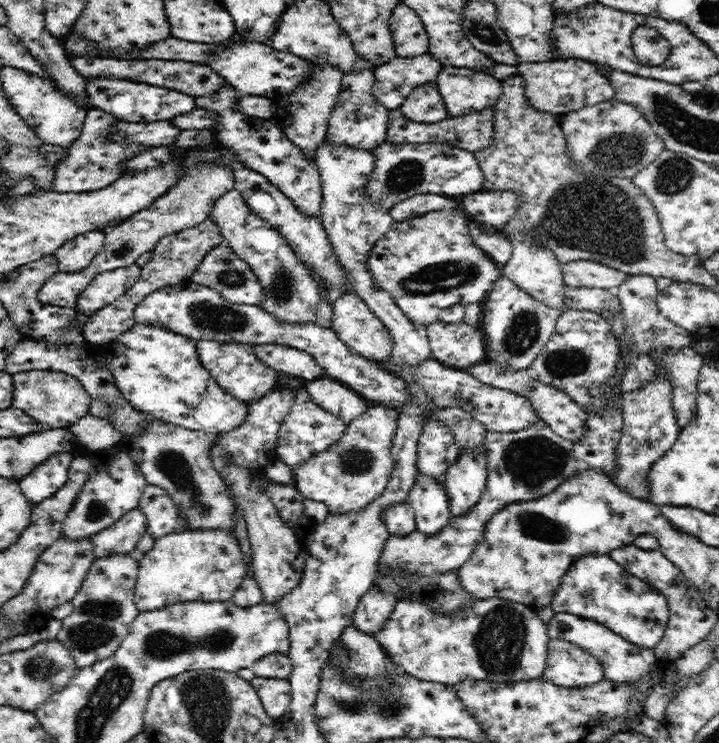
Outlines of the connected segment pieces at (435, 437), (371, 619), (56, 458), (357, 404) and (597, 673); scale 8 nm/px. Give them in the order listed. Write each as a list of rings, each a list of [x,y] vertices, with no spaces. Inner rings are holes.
[[[428,419],[423,426],[422,434],[418,437],[417,467],[420,475],[427,479],[438,480],[444,478],[446,470],[452,466],[459,457],[458,443],[454,442],[454,435],[442,426],[442,423]]]
[[[377,583],[372,584],[360,598],[351,624],[366,634],[374,635],[382,624],[386,624],[398,601],[399,597],[393,592],[386,592]]]
[[[63,452],[52,455],[19,481],[22,494],[32,503],[38,504],[50,498],[66,484],[70,462],[77,453]]]
[[[330,376],[305,381],[304,387],[320,408],[335,414],[346,424],[350,424],[351,420],[366,412],[371,405],[355,390]]]
[[[549,638],[543,677],[566,688],[585,688],[605,679],[602,663],[588,650],[561,638]]]

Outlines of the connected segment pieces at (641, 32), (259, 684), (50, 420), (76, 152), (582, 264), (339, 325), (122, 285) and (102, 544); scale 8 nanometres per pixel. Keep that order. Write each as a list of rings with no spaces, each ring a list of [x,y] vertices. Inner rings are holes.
[[[640,24],[634,28],[631,43],[636,61],[642,65],[658,66],[670,56],[670,43],[649,24]]]
[[[256,676],[251,686],[257,691],[266,715],[276,720],[286,713],[292,700],[291,685],[287,679]]]
[[[29,370],[12,375],[12,382],[12,406],[24,411],[42,428],[69,428],[89,413],[92,397],[72,375],[60,371]]]
[[[88,109],[80,136],[66,148],[66,156],[58,162],[53,178],[53,190],[56,192],[90,192],[110,186],[125,167],[126,162],[134,155],[149,150],[149,145],[134,144],[133,141],[121,140],[112,135],[118,117],[102,109]]]
[[[576,260],[564,265],[563,280],[572,288],[616,289],[629,278],[627,274],[592,260]]]
[[[354,292],[342,294],[333,303],[332,328],[340,340],[350,349],[368,360],[388,360],[393,348],[393,337],[386,325],[370,310],[370,307]]]
[[[136,264],[102,272],[78,297],[76,307],[81,308],[81,312],[93,314],[122,296],[140,276],[141,268]]]
[[[138,507],[133,508],[120,520],[90,537],[94,543],[94,558],[110,555],[133,554],[135,546],[147,533],[147,520]]]

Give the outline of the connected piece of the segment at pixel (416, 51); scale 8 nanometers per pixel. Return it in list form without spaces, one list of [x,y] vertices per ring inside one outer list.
[[[398,4],[389,18],[397,56],[413,57],[428,53],[429,36],[421,18],[405,4]]]

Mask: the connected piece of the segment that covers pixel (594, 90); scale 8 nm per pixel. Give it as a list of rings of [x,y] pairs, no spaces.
[[[556,58],[542,62],[525,62],[517,66],[517,74],[525,80],[525,95],[530,104],[542,112],[558,115],[576,111],[586,105],[608,102],[616,96],[608,72],[597,63],[579,58]]]

